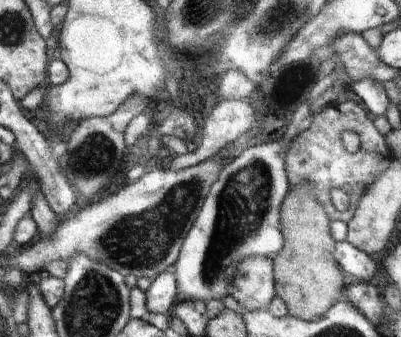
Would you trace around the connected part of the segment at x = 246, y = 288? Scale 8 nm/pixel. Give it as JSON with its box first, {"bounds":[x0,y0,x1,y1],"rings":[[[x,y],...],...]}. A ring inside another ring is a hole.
{"bounds":[232,257,276,311],"rings":[[[252,257],[236,269],[232,296],[244,311],[260,311],[276,295],[274,267],[276,257]]]}

